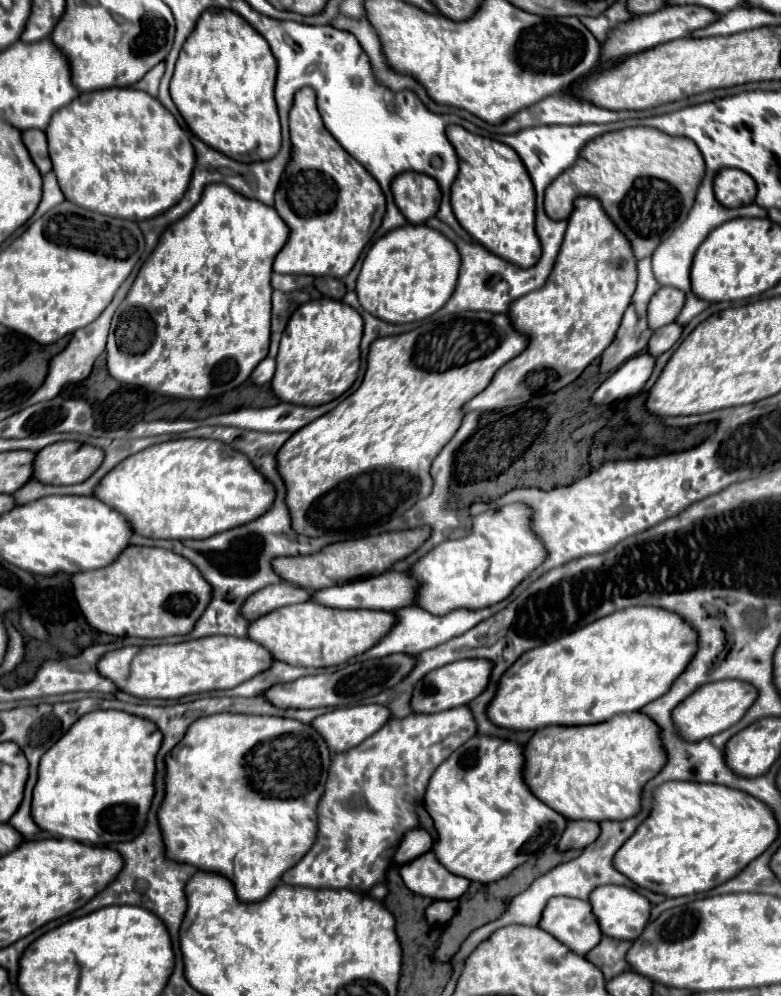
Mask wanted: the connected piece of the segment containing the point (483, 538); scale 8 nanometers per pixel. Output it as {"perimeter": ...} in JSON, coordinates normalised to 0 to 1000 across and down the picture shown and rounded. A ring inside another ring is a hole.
{"perimeter":[[[666,504],[630,510],[609,518],[604,536],[566,544],[528,570],[530,578],[540,582],[533,606],[551,616],[566,618],[584,610],[609,612],[650,600],[702,558],[702,552],[681,532],[681,520],[681,510]]]}

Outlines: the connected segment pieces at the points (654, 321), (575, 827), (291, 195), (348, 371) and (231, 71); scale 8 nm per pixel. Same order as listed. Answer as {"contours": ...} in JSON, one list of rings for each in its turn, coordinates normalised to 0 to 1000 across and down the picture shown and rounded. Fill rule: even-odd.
{"contours":[[[[845,289],[830,305],[830,327],[840,331],[845,327],[853,327],[855,323],[863,323],[873,307],[876,307],[876,293],[866,289]]],[[[738,823],[730,825],[727,831],[720,837],[720,843],[714,847],[717,853],[730,851],[750,851],[768,839],[768,827],[761,823]]],[[[399,88],[379,92],[369,127],[374,159],[359,179],[351,209],[369,225],[371,239],[356,253],[348,271],[356,275],[440,279],[489,223],[494,213],[492,195],[466,167],[448,159],[415,129]]],[[[425,299],[392,303],[374,315],[361,335],[353,357],[353,376],[348,380],[351,396],[361,404],[389,408],[410,408],[430,402],[453,386],[458,378],[461,339],[464,317],[446,305]]],[[[266,8],[256,14],[246,34],[236,42],[223,76],[218,80],[218,96],[233,114],[238,127],[269,149],[302,159],[305,163],[330,163],[333,159],[351,159],[359,151],[359,120],[351,102],[353,82],[353,58],[346,52],[343,42],[312,22],[300,10]]]]}

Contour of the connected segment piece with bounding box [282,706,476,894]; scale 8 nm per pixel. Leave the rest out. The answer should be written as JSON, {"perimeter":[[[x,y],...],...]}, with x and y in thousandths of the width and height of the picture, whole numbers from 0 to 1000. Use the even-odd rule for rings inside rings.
{"perimeter":[[[586,709],[586,711],[579,711],[579,713],[569,713],[569,715],[561,715],[561,717],[525,717],[522,721],[515,721],[515,723],[507,723],[502,721],[492,731],[487,731],[479,739],[469,741],[466,747],[451,751],[451,753],[443,753],[443,755],[435,755],[435,757],[428,757],[425,759],[425,769],[423,769],[423,775],[420,775],[420,785],[417,785],[417,795],[407,807],[407,841],[405,841],[405,847],[397,851],[397,855],[376,869],[371,871],[364,880],[361,880],[361,886],[364,888],[376,888],[376,890],[392,890],[392,892],[443,892],[443,894],[453,894],[458,898],[471,898],[474,892],[484,886],[492,884],[494,880],[494,873],[497,873],[497,865],[502,861],[502,855],[504,851],[510,849],[512,841],[517,835],[522,835],[525,831],[535,829],[535,819],[533,819],[533,805],[543,801],[543,795],[545,795],[545,789],[548,789],[548,781],[556,777],[558,769],[563,769],[563,765],[569,765],[586,749],[592,749],[599,741],[604,741],[609,737],[609,723],[604,719],[604,713],[599,709]]]}

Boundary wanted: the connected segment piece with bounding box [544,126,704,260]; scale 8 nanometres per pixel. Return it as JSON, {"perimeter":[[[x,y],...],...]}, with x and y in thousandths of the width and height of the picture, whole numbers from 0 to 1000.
{"perimeter":[[[809,127],[778,133],[755,141],[732,169],[722,171],[707,185],[699,189],[697,195],[697,209],[707,221],[725,221],[732,211],[732,203],[740,197],[763,197],[771,207],[776,209],[778,217],[791,225],[791,229],[802,235],[809,245],[814,259],[827,259],[835,255],[840,243],[863,227],[866,221],[876,221],[878,213],[889,205],[894,185],[901,177],[901,161],[891,151],[891,145],[873,137],[855,137],[840,129],[827,127]]]}

